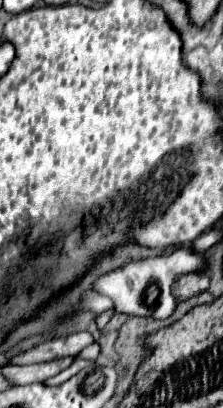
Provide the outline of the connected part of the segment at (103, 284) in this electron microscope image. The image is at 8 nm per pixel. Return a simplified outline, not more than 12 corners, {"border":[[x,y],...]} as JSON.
{"border":[[190,248],[130,260],[94,290],[116,312],[168,318],[174,278],[202,268]]}

